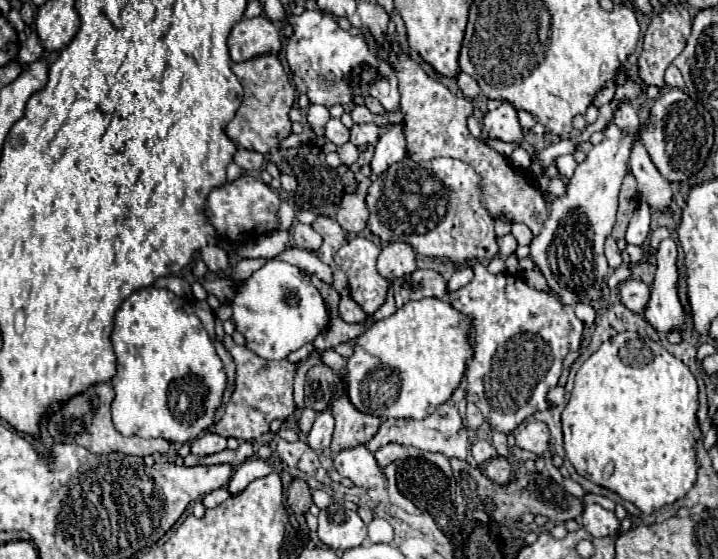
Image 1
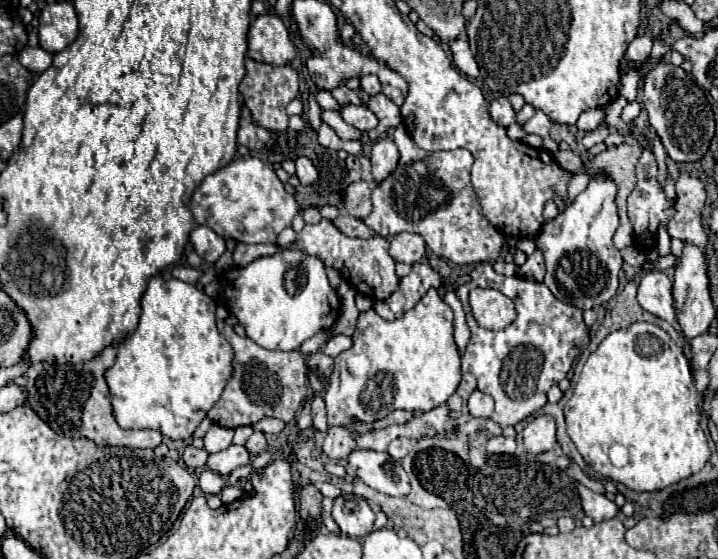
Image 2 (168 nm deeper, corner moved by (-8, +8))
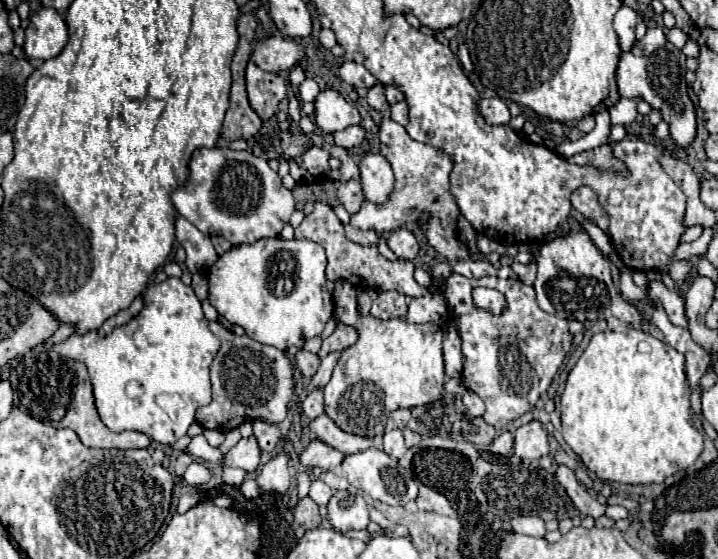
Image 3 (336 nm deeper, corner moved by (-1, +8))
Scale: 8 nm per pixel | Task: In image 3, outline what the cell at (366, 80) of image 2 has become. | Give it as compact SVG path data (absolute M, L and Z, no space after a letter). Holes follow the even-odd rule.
M342 62L338 74L346 84L352 84L354 88L372 88L380 84L372 72L368 72L362 64L356 62Z

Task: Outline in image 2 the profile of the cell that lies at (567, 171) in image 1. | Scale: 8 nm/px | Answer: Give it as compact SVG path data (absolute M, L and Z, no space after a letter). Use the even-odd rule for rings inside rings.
M603 124L603 126L599 126L597 130L593 130L593 132L585 134L585 138L581 140L581 144L583 144L583 148L587 150L587 148L591 148L591 146L595 146L595 144L603 142L609 134L611 134L611 132L609 132L609 124Z

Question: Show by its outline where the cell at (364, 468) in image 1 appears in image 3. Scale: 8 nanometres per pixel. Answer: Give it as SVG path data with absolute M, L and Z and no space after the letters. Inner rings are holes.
M380 448L346 456L342 470L352 486L368 492L374 500L390 506L404 506L412 500L410 490L404 486L404 476L398 472L398 464Z

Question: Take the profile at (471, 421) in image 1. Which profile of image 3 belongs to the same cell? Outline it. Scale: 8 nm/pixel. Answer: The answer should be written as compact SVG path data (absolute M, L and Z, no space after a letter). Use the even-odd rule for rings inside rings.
M464 392L462 402L464 402L464 406L468 408L468 412L470 412L472 416L482 416L482 414L484 414L484 402L482 402L480 396L476 396L474 392Z

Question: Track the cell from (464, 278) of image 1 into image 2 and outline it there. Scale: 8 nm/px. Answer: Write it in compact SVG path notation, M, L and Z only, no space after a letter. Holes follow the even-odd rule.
M451 291L445 294L443 300L451 306L451 310L453 310L453 314L455 314L455 320L453 320L453 326L455 326L455 344L457 344L459 352L463 354L463 352L465 352L465 346L467 346L467 342L469 342L469 328L467 328L467 322L465 322L463 306L461 306L461 302L457 300L457 296L451 294Z

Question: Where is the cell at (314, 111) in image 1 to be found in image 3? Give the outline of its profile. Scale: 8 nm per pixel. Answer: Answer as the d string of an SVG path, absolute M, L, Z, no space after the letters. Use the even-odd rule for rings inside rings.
M306 78L306 80L300 84L300 100L302 100L302 102L314 102L318 94L320 94L320 88L318 88L318 84L316 84L314 80Z

